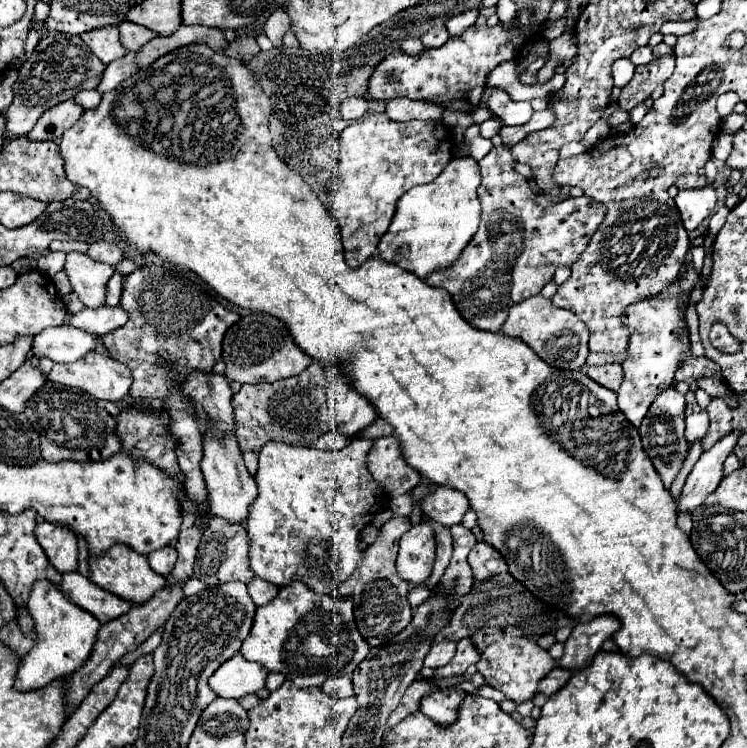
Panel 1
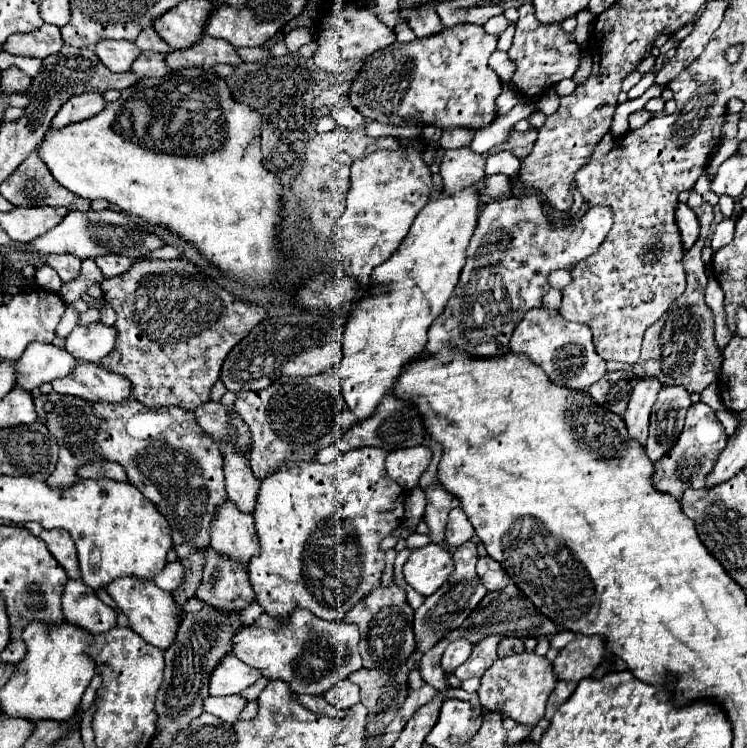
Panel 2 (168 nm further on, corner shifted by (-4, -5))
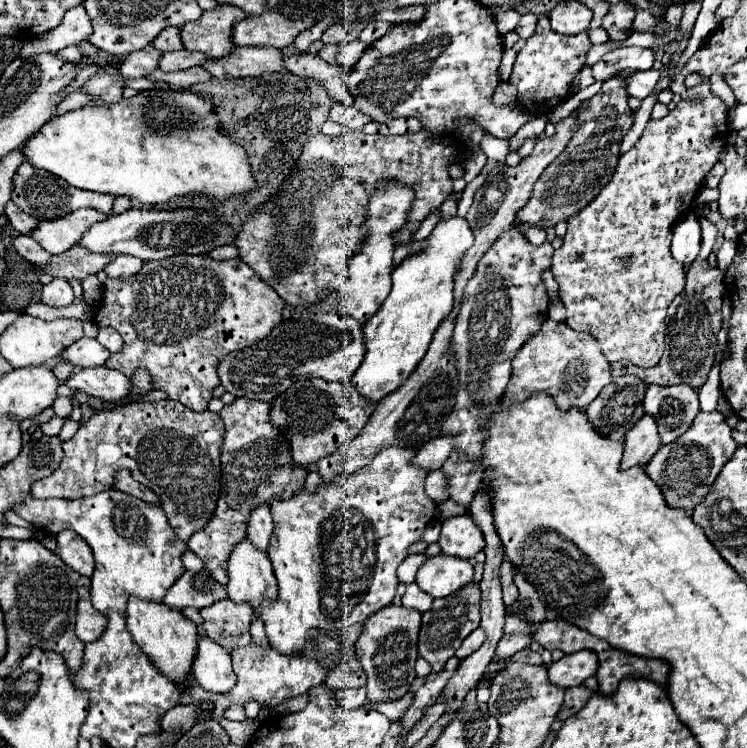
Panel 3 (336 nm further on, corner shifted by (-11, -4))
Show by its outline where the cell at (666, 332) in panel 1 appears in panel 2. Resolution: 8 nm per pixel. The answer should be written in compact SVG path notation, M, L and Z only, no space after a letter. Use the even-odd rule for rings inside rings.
M643 378L637 382L629 406L623 414L625 426L629 430L629 436L645 446L647 440L647 426L649 426L649 416L657 398L657 392L661 388L661 382L657 378Z

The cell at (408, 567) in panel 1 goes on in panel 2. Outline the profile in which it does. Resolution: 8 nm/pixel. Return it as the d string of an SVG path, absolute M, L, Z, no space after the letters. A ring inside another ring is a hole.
M433 542L427 544L425 548L413 550L403 566L407 584L423 596L429 596L435 590L439 590L451 572L453 572L451 552Z

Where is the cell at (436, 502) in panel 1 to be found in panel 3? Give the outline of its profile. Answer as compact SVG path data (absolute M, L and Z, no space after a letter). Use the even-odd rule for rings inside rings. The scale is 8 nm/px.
M470 513L450 517L442 523L442 533L438 539L442 553L456 555L462 559L472 559L480 549L484 549L484 535Z

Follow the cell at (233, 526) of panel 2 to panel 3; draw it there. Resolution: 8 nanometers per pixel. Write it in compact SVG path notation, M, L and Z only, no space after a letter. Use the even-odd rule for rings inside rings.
M244 537L236 543L234 551L228 559L228 597L232 601L248 601L254 607L254 613L258 617L260 611L260 599L276 593L276 577L272 571L272 563L268 559L268 553L254 547L254 543Z

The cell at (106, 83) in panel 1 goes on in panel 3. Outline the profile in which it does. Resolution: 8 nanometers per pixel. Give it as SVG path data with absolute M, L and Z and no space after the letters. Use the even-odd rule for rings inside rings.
M180 49L180 51L172 51L172 53L164 53L160 59L160 69L162 71L180 71L180 69L188 69L194 65L202 65L206 59L208 57L204 53Z

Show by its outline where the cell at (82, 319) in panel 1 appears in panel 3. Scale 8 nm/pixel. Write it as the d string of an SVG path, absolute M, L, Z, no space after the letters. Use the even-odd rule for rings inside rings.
M88 337L78 339L66 351L62 351L62 357L68 359L70 363L74 363L78 369L104 365L110 355L112 353L106 347L102 347L96 339L88 339Z

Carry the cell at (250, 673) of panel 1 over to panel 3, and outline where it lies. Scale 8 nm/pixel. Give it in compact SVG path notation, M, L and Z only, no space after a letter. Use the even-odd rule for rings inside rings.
M200 637L198 655L192 671L196 671L196 683L212 693L230 691L236 683L228 651L208 637Z

